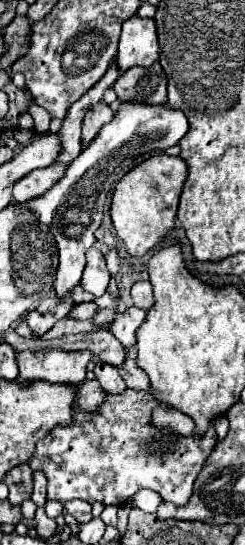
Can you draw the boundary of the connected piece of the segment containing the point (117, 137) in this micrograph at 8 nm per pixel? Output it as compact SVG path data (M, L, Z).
M121 103L115 111L111 123L107 123L97 139L81 151L77 159L73 159L57 187L49 189L45 195L31 199L29 203L17 203L17 211L31 209L39 215L41 223L51 229L59 245L59 269L55 279L55 297L59 303L71 297L71 291L79 285L83 269L85 269L85 253L95 243L95 229L99 229L103 219L105 201L109 189L133 167L151 157L151 151L165 151L171 145L177 145L185 133L189 131L189 123L185 113L179 109L171 109L169 105L149 105L149 103Z

